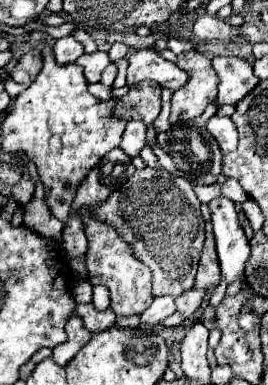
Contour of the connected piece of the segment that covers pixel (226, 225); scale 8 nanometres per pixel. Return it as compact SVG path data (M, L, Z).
M219 196L207 206L211 210L211 224L217 240L221 276L227 284L231 284L233 280L243 276L243 268L251 254L251 248L239 224L235 204L229 198Z

